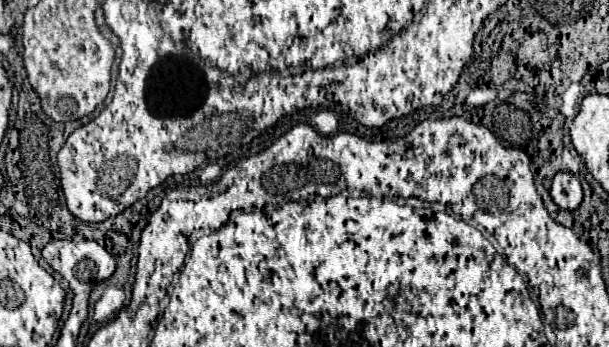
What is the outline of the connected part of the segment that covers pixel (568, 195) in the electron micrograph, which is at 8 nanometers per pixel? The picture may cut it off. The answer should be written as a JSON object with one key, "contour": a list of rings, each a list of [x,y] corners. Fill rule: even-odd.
{"contour":[[[558,172],[552,180],[550,196],[560,210],[576,210],[582,204],[582,186],[570,172]]]}

